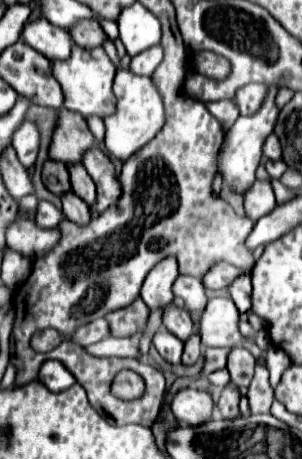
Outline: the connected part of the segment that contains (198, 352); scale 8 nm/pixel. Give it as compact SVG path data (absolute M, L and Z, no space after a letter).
M194 332L186 342L184 342L184 354L182 362L184 364L194 364L202 356L202 346L200 346L200 334Z

